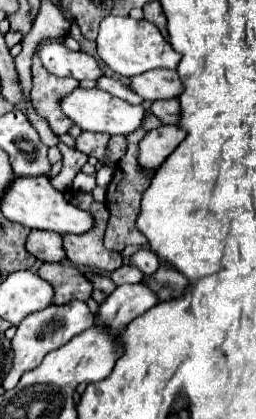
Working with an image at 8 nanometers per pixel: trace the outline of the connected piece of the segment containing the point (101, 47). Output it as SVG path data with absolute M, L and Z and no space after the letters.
M107 16L99 26L97 36L97 54L99 58L119 76L137 76L153 68L177 68L181 56L171 48L171 44L161 36L161 32L147 20Z

